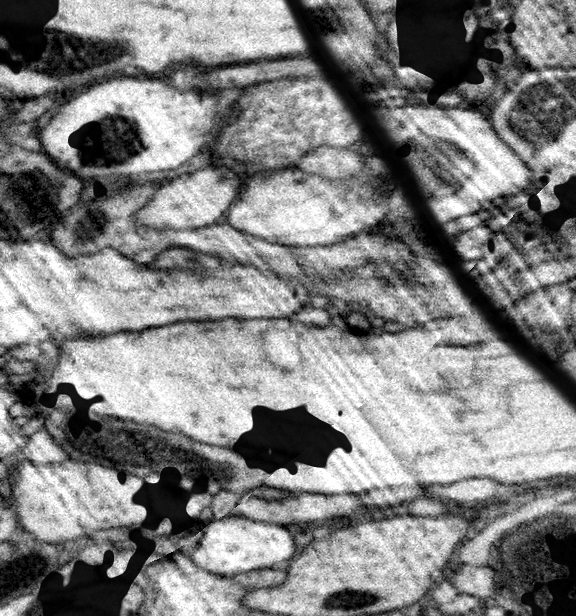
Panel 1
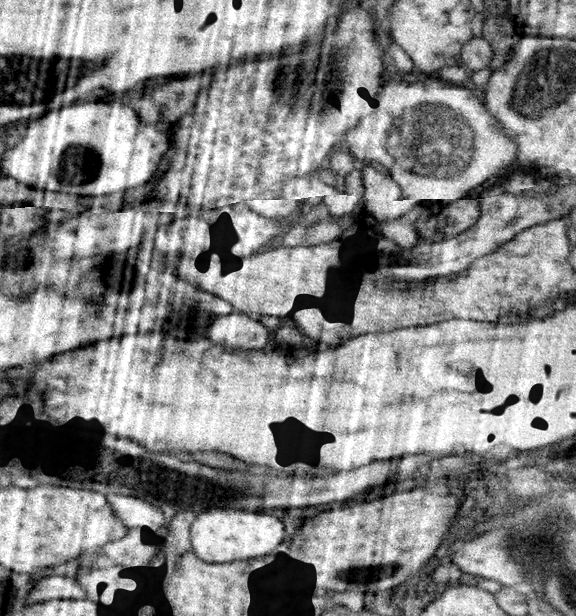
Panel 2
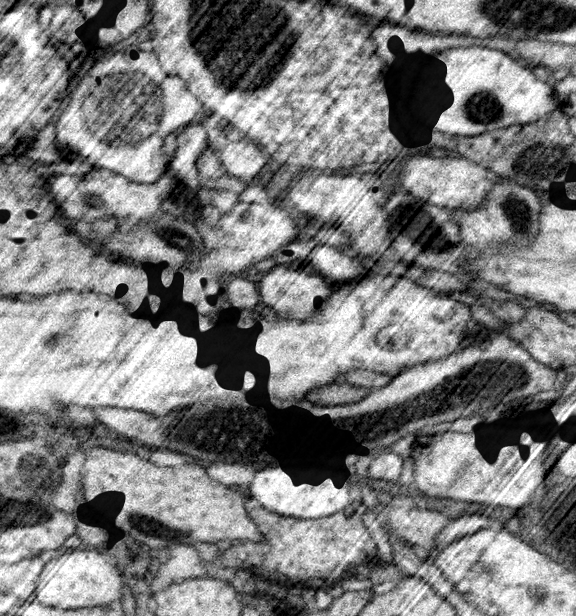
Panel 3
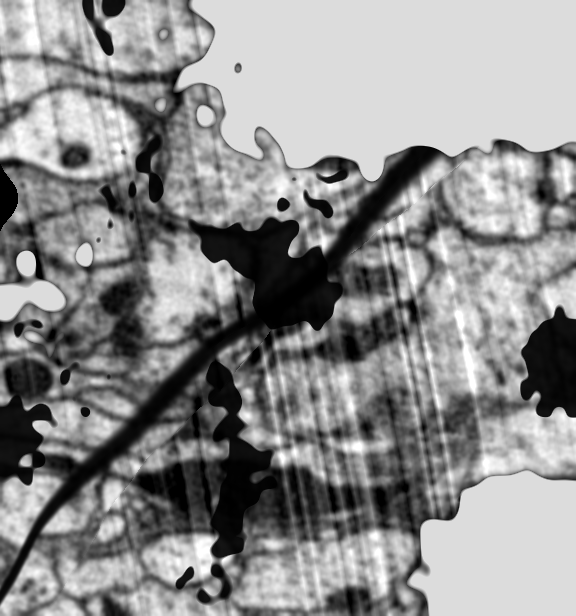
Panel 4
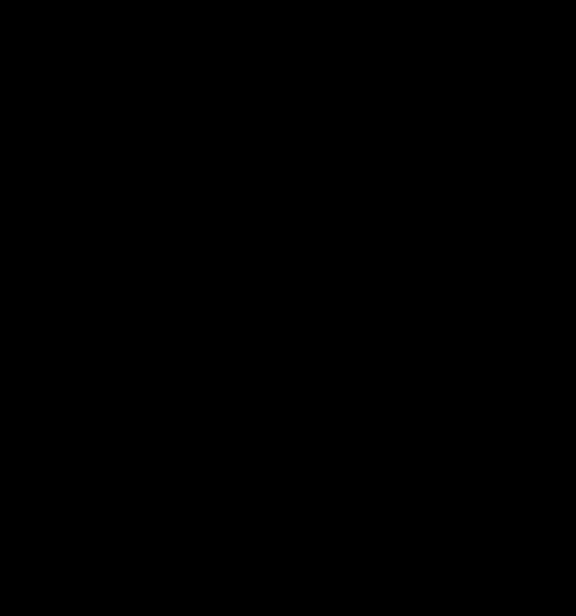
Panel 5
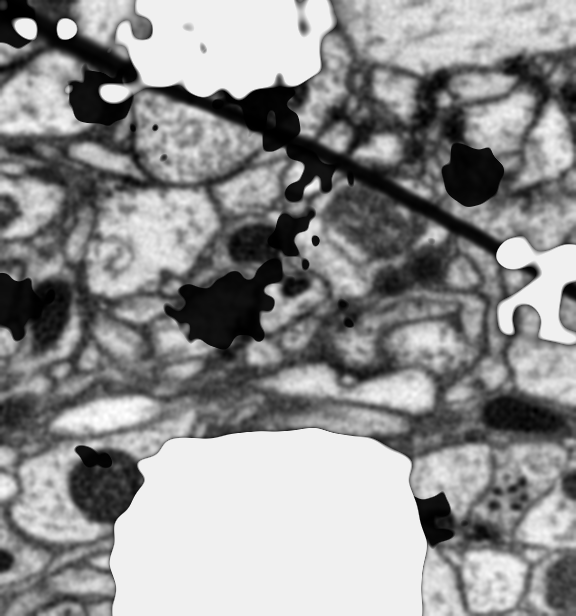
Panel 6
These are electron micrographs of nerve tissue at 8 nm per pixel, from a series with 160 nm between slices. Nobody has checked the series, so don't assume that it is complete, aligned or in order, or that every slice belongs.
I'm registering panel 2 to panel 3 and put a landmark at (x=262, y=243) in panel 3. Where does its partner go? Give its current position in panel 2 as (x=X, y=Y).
(x=261, y=290)

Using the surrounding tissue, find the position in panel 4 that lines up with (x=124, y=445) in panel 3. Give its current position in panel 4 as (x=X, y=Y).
(x=361, y=526)

